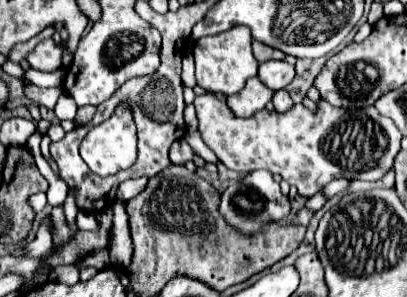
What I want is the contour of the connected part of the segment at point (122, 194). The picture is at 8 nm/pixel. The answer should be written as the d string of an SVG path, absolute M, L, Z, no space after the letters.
M133 178L133 180L125 180L119 184L119 190L117 190L117 198L119 200L131 200L133 196L137 196L147 184L147 178Z

